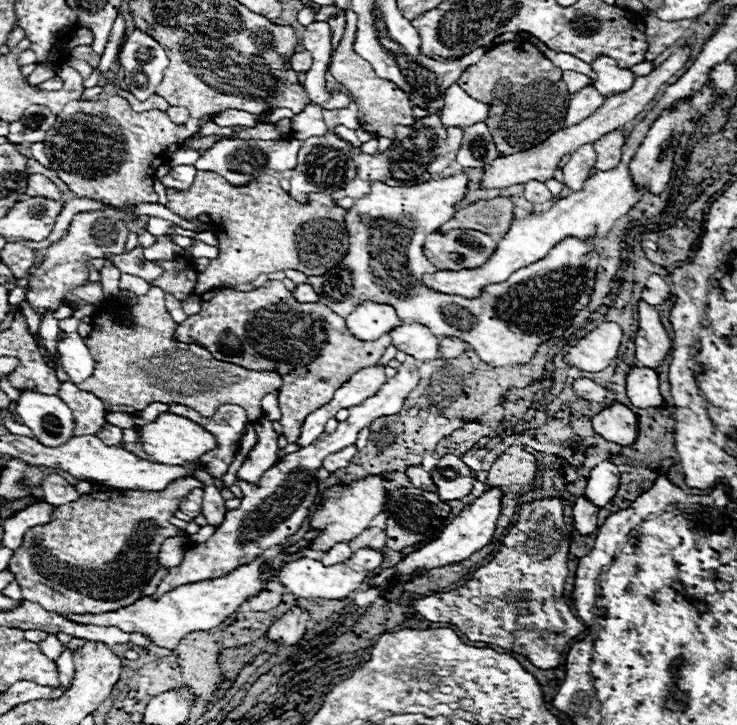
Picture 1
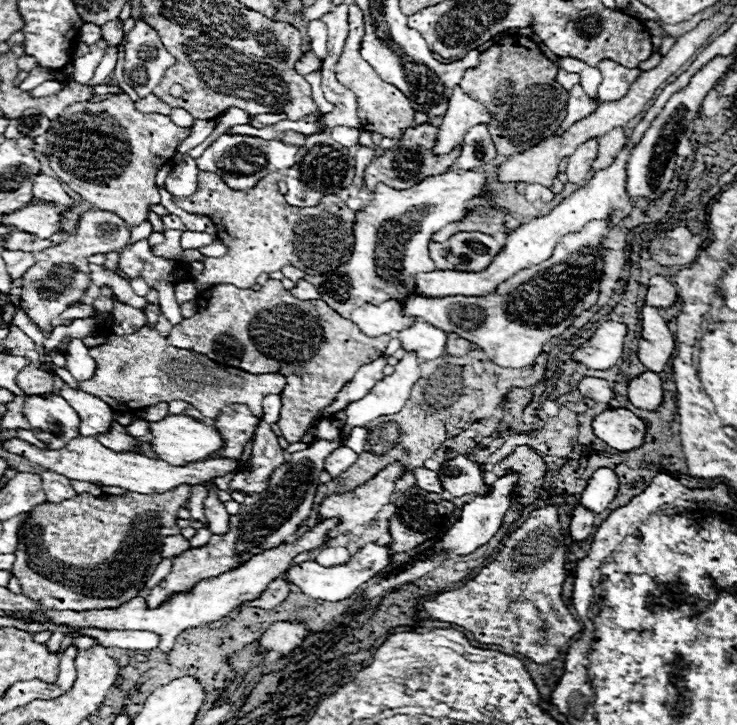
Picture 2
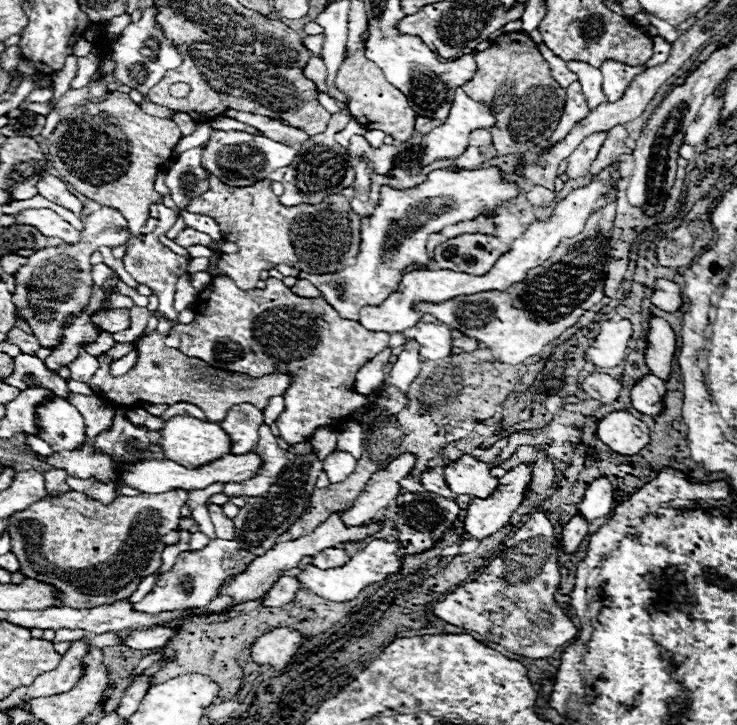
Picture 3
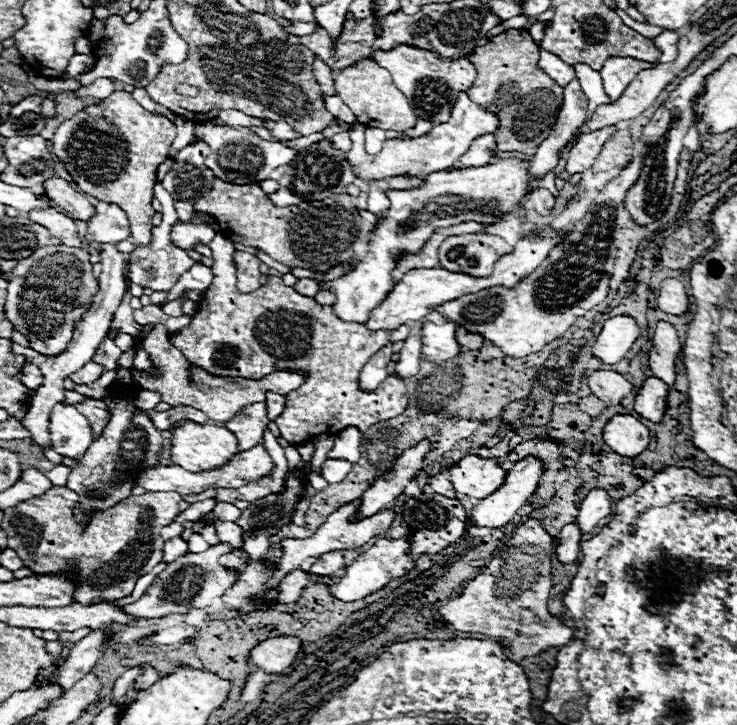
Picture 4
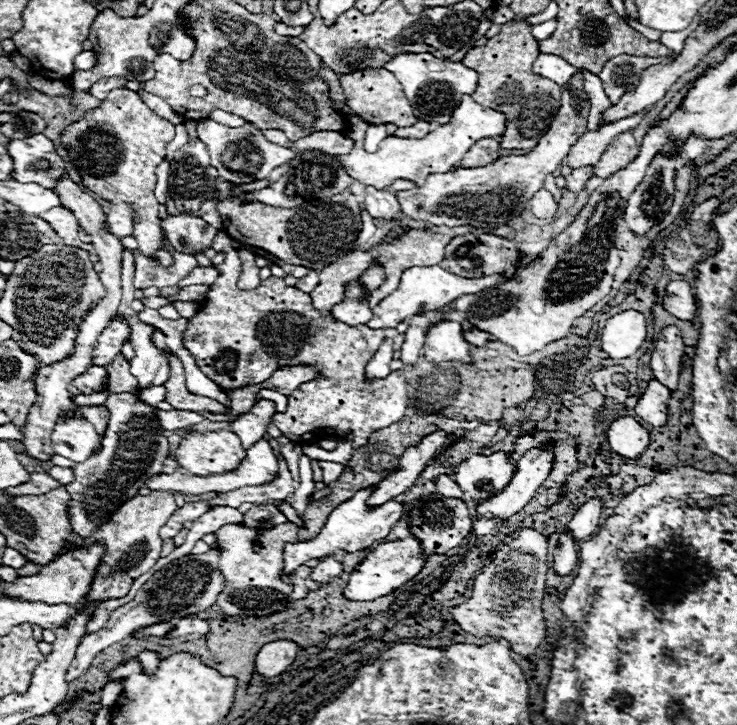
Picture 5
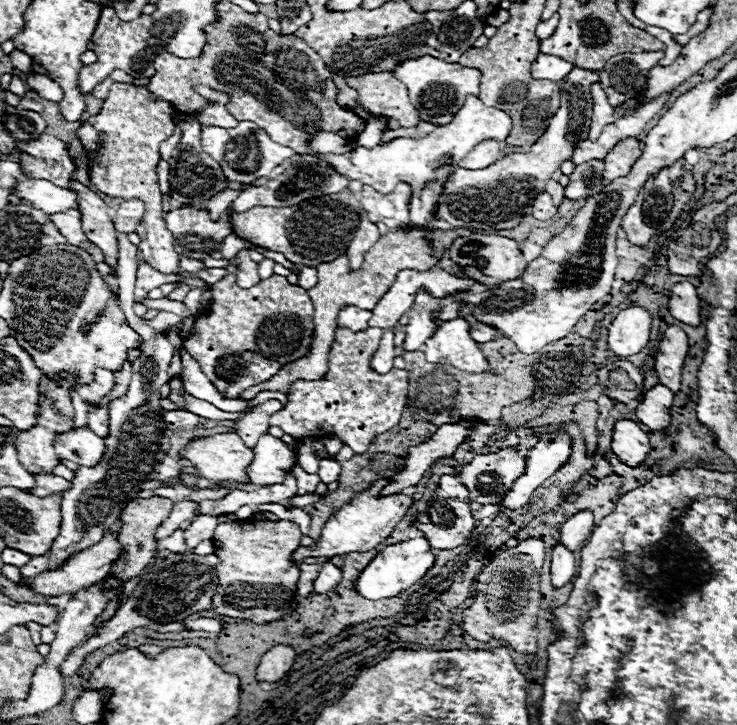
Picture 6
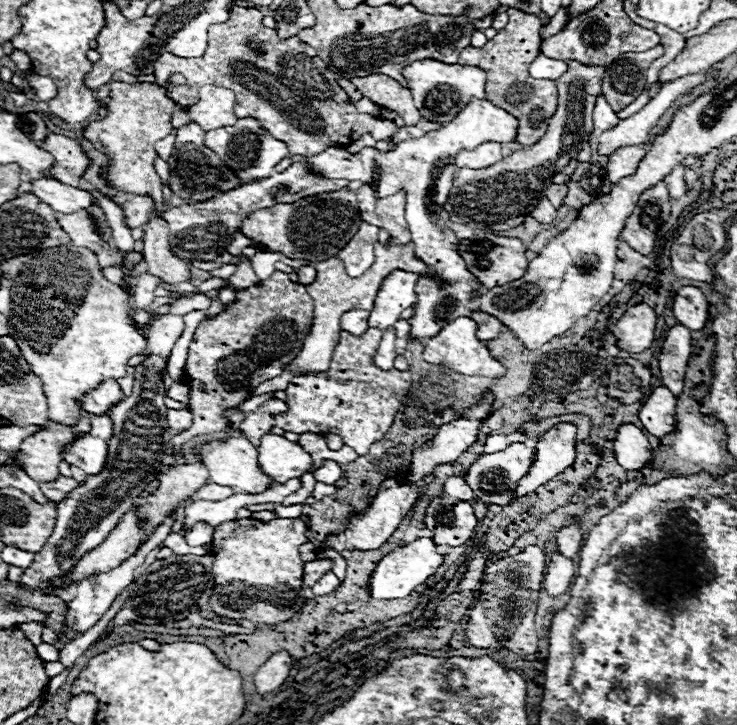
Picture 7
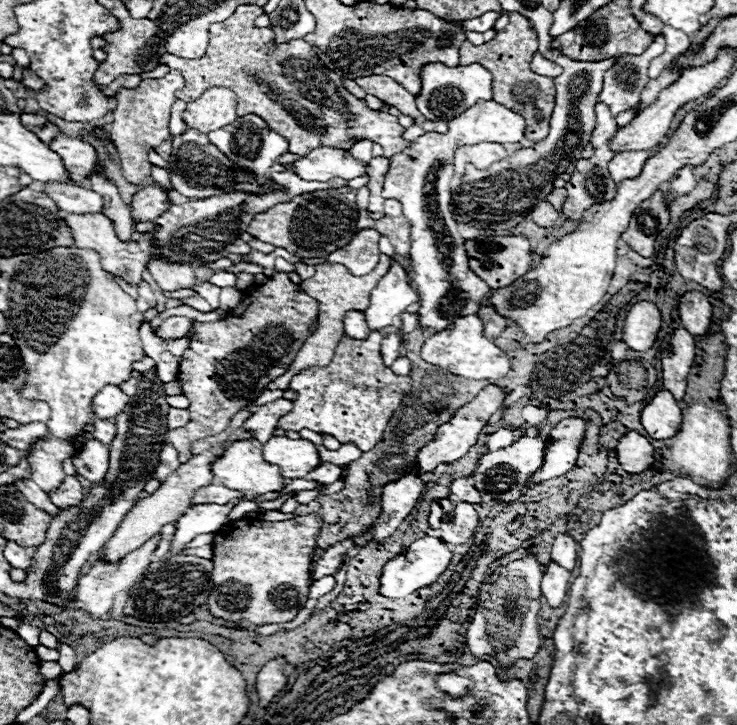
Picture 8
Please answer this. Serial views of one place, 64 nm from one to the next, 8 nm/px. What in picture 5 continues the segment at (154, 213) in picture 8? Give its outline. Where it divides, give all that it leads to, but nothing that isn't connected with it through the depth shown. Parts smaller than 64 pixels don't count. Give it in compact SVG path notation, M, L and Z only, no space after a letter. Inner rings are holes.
M126 202L120 204L112 204L108 208L108 224L110 224L110 232L114 232L116 236L124 238L132 234L132 226L134 226L134 218L132 218L134 208Z

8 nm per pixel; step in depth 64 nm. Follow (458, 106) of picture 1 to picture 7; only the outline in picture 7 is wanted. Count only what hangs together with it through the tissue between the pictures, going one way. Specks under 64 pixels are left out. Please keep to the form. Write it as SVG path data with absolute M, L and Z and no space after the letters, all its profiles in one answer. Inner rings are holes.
M472 100L468 108L448 122L442 130L434 130L424 134L422 138L402 140L392 152L378 152L374 148L366 148L358 154L350 154L344 148L326 148L316 156L306 158L310 172L324 178L344 178L344 180L372 180L372 164L374 160L380 164L382 174L378 182L380 196L392 196L396 192L406 192L406 220L412 234L414 254L418 260L426 264L424 276L416 282L414 290L418 294L416 314L410 318L412 336L426 338L436 336L444 324L456 320L458 316L470 316L468 308L470 300L478 294L474 284L480 286L476 276L472 276L464 264L464 258L458 254L458 236L452 228L448 228L450 216L444 210L444 204L450 196L452 180L456 174L454 158L458 150L472 150L484 142L514 142L518 134L518 118L508 114L504 108L490 104L488 100Z

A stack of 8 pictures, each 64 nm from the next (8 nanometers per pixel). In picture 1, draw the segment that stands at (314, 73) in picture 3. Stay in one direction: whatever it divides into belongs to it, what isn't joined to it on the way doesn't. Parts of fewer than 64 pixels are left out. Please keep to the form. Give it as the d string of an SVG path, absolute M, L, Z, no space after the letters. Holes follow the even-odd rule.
M300 50L300 52L296 52L292 58L290 58L290 66L292 66L292 70L296 70L296 72L308 72L310 68L312 68L312 54L308 52L308 50Z

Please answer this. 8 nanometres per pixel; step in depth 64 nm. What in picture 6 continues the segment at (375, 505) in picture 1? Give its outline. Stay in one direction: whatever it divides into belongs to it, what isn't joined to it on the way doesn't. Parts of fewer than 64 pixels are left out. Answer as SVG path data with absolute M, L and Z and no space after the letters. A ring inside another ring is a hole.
M468 420L456 424L444 424L424 444L416 448L408 448L404 470L396 474L388 486L382 488L382 494L396 494L408 486L416 486L436 460L452 458L458 446L468 440L470 432L472 432L472 424Z

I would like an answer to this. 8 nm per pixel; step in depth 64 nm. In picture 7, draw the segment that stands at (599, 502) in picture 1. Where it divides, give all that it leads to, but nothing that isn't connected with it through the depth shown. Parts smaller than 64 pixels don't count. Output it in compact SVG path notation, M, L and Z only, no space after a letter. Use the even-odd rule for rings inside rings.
M566 526L556 534L556 548L562 556L568 556L570 560L574 560L580 546L582 546L582 534L578 526Z

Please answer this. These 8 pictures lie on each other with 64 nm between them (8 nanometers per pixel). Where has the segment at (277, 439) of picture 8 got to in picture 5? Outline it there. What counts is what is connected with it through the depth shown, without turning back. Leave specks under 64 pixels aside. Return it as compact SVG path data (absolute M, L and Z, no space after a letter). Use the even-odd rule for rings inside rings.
M260 438L252 448L246 450L246 460L240 464L236 472L226 472L224 476L184 476L184 474L158 474L152 476L146 486L150 490L174 490L174 492L186 492L186 494L202 494L202 492L230 492L242 486L260 486L276 480L278 476L278 458L266 438Z

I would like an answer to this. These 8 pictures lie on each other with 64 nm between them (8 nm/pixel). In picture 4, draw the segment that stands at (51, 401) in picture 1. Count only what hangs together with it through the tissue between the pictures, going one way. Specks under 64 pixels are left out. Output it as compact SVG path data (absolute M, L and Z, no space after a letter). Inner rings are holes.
M56 404L50 416L50 442L54 452L80 460L94 440L86 416L70 404Z

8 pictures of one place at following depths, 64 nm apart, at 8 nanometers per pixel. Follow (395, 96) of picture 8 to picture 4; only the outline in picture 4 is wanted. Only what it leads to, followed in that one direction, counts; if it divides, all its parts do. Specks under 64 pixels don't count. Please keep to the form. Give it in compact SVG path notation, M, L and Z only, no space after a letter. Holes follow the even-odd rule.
M360 60L356 66L336 72L336 92L344 100L344 104L356 114L356 118L370 128L384 128L402 132L416 124L416 114L412 112L406 96L394 86L388 70L378 66L372 60Z

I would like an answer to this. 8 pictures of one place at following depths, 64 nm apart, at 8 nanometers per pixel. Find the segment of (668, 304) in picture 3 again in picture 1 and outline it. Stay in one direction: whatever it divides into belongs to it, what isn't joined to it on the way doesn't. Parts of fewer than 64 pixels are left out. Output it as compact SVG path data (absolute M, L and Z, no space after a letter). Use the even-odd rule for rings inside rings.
M652 274L642 292L642 300L650 306L658 306L658 304L664 304L670 296L672 296L672 292L670 292L670 286L666 284L666 280L658 274Z

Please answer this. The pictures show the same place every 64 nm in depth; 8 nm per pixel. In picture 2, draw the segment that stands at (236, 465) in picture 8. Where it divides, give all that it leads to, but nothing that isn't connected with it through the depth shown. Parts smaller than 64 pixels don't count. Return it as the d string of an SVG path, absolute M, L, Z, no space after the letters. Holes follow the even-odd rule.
M168 414L164 420L154 422L152 436L154 436L152 448L158 454L158 458L176 466L208 460L214 452L220 452L224 448L224 440L214 426L208 426L200 420L194 420L190 416L180 416L180 414Z

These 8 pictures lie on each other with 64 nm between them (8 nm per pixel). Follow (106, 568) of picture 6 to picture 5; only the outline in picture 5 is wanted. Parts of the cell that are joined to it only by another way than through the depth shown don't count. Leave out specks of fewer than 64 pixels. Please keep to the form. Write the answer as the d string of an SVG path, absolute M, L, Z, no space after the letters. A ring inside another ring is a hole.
M94 544L94 546L82 548L82 550L72 550L72 552L64 554L64 556L60 556L56 562L48 564L46 568L42 568L42 572L36 574L36 576L28 576L28 578L20 576L16 582L4 582L2 588L8 594L2 594L2 596L16 598L16 600L26 600L26 602L76 604L76 602L82 600L82 596L88 594L104 554L106 554L106 548L102 544Z

